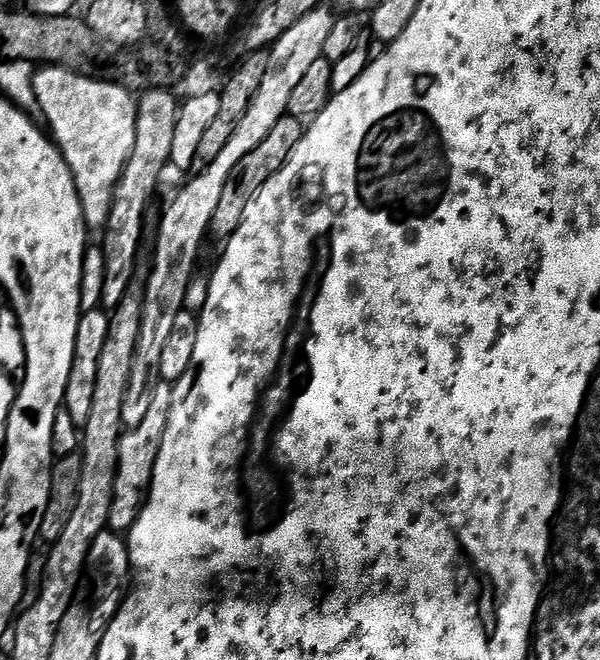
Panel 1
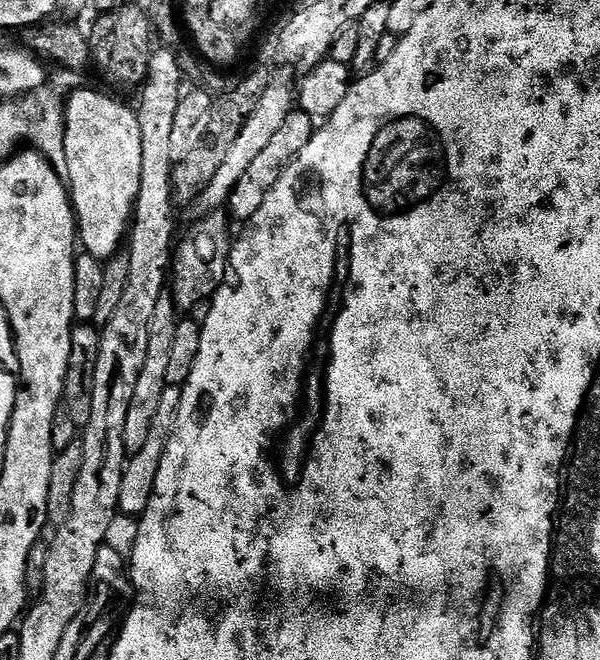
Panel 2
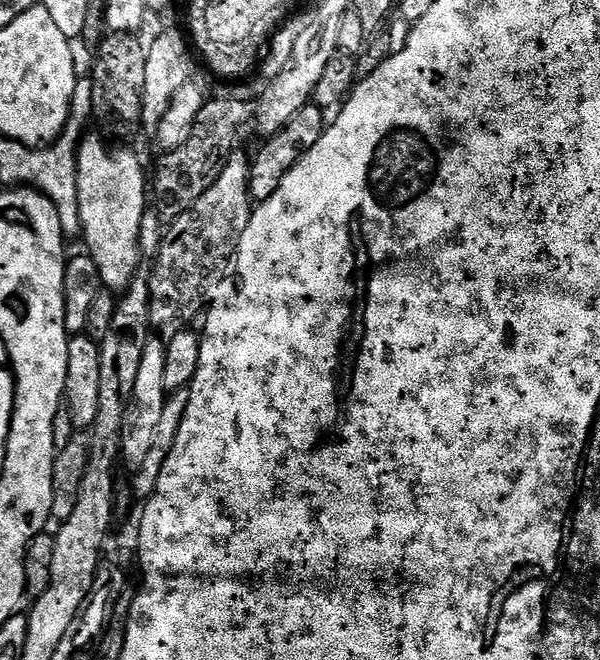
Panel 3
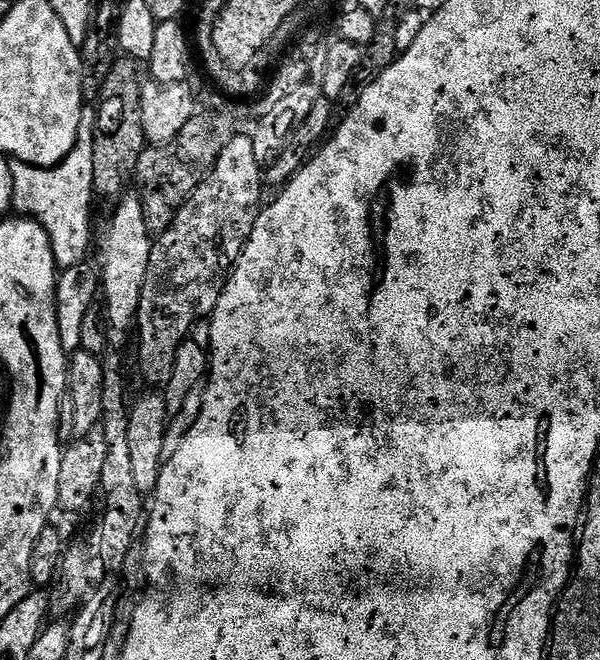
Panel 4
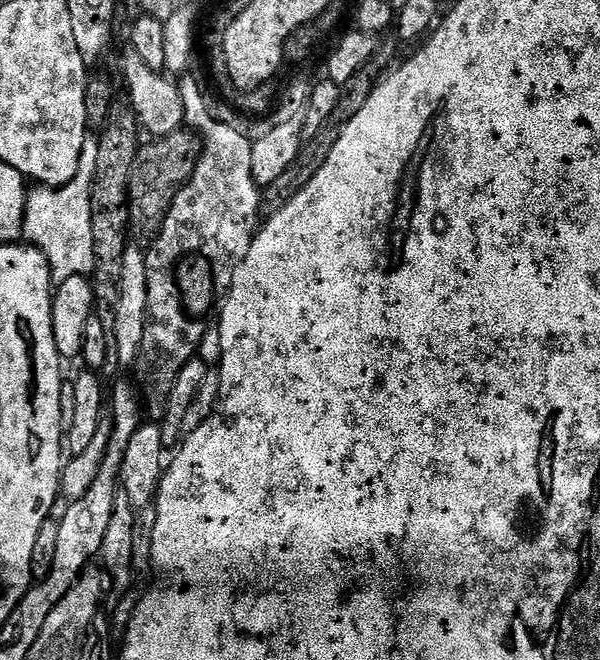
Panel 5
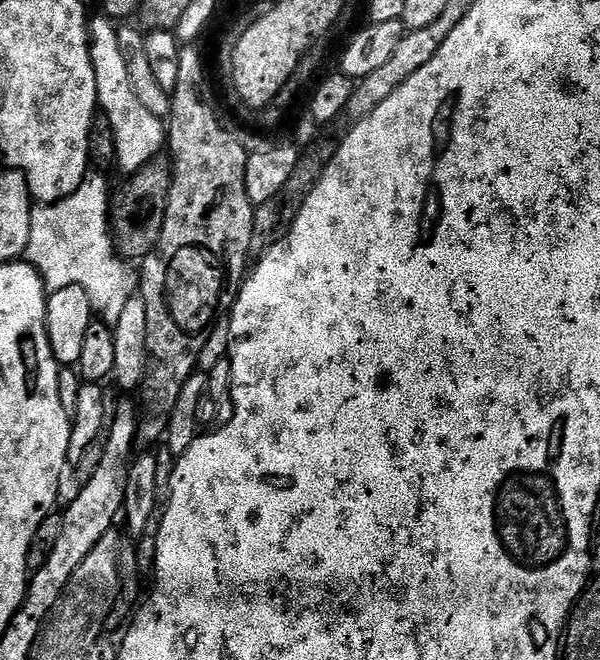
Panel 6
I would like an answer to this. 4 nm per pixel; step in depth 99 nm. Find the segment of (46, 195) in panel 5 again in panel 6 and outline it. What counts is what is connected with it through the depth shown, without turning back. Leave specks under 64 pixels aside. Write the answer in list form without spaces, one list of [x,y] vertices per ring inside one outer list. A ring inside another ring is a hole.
[[[90,170],[87,175],[84,176],[78,188],[74,190],[73,194],[70,194],[65,199],[62,199],[57,203],[51,205],[39,203],[38,205],[35,205],[33,207],[31,212],[30,241],[27,242],[26,250],[23,254],[23,259],[27,261],[27,263],[35,266],[36,271],[43,279],[45,293],[51,294],[53,292],[57,292],[58,290],[64,290],[66,286],[70,285],[81,286],[82,290],[86,291],[86,296],[88,297],[88,299],[90,299],[90,306],[92,307],[93,313],[95,313],[95,315],[99,317],[101,321],[108,322],[113,319],[114,306],[119,306],[121,304],[125,304],[126,302],[130,302],[130,298],[134,295],[137,295],[138,272],[137,269],[132,269],[135,267],[133,267],[131,263],[125,262],[119,255],[113,254],[114,241],[110,231],[110,208],[108,212],[108,186],[103,176],[105,175],[103,173],[100,173],[99,171]]]

